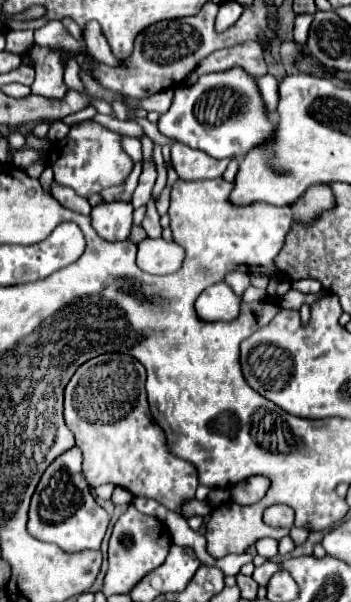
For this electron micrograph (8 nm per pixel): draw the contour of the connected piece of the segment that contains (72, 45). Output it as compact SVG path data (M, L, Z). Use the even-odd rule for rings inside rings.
M49 21L46 26L43 26L34 31L34 42L40 46L48 46L55 50L62 50L64 53L78 52L79 54L88 54L85 42L78 42L64 28L61 21Z

